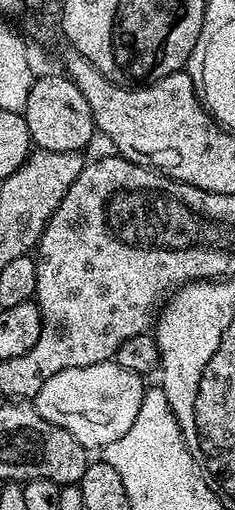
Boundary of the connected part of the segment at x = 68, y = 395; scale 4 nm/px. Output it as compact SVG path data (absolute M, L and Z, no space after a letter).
M115 361L62 369L54 373L54 377L50 377L42 389L38 389L34 406L42 418L66 429L66 433L70 433L83 447L102 449L118 441L118 437L124 436L126 429L134 425L134 417L138 417L146 390L144 382L138 373Z

